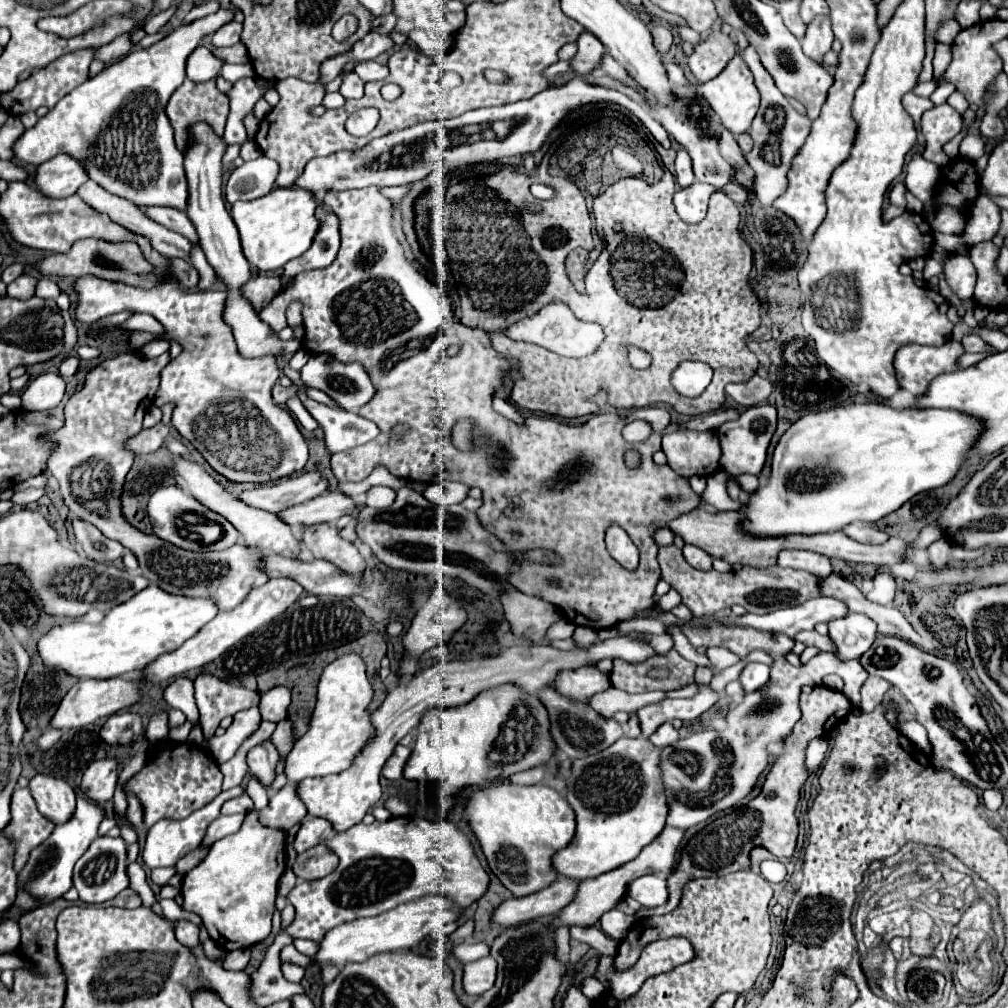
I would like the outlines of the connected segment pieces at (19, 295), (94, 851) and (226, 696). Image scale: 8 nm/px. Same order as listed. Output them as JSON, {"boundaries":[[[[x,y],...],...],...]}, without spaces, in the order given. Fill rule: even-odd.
{"boundaries":[[[[22,273],[18,279],[14,279],[8,285],[8,295],[14,299],[20,299],[20,301],[32,299],[36,295],[36,285],[38,285],[38,279],[34,279],[28,273]]],[[[96,837],[74,865],[74,887],[84,903],[100,905],[128,887],[126,843],[122,837]]],[[[200,673],[194,679],[194,687],[196,705],[200,709],[200,723],[206,739],[214,735],[224,717],[236,715],[242,709],[250,709],[260,701],[256,691],[230,685],[210,673]]]]}

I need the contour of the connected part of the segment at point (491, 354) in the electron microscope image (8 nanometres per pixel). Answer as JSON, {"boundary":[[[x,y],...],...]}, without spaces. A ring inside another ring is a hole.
{"boundary":[[[368,187],[368,189],[352,189],[352,191],[340,191],[340,193],[336,193],[336,191],[327,191],[323,197],[323,205],[325,211],[334,212],[340,217],[342,245],[340,245],[340,251],[338,251],[338,259],[336,259],[330,267],[326,267],[326,269],[322,269],[322,271],[306,271],[306,273],[296,275],[294,281],[292,281],[292,285],[286,287],[286,291],[280,291],[280,293],[278,293],[278,295],[262,309],[260,317],[262,317],[266,323],[270,323],[276,331],[280,331],[282,327],[286,327],[286,309],[288,309],[288,305],[290,305],[292,301],[300,301],[300,303],[302,303],[304,327],[306,327],[306,335],[304,335],[304,347],[306,347],[306,351],[310,351],[310,353],[314,353],[314,355],[322,355],[322,353],[324,353],[324,355],[330,355],[330,357],[334,357],[334,359],[338,359],[338,361],[342,361],[342,363],[354,363],[354,361],[360,363],[360,365],[366,369],[366,373],[370,375],[370,381],[372,381],[374,387],[376,387],[374,397],[372,397],[364,407],[360,407],[358,415],[360,415],[360,417],[366,417],[366,419],[370,419],[370,421],[374,421],[374,423],[378,425],[378,429],[380,429],[380,435],[378,435],[374,441],[366,443],[366,445],[358,445],[358,447],[354,447],[354,449],[350,449],[350,451],[342,451],[342,453],[338,453],[336,457],[332,457],[332,473],[334,473],[334,477],[336,477],[340,483],[342,483],[342,481],[354,481],[354,483],[358,483],[358,481],[364,481],[364,479],[372,473],[374,465],[386,465],[394,477],[400,477],[400,479],[404,479],[404,481],[424,481],[424,483],[430,483],[434,475],[440,475],[440,477],[444,477],[444,479],[448,479],[448,481],[460,481],[460,483],[464,483],[464,485],[468,485],[468,487],[480,487],[480,489],[482,489],[482,507],[476,511],[476,515],[478,515],[482,527],[488,529],[494,537],[502,539],[502,543],[510,549],[510,555],[514,555],[514,573],[508,575],[508,581],[510,581],[514,587],[518,587],[522,593],[532,595],[532,597],[546,599],[548,603],[552,603],[552,605],[556,605],[558,609],[562,609],[562,615],[564,615],[566,621],[570,621],[570,623],[574,623],[574,625],[590,627],[590,629],[594,629],[594,631],[614,627],[614,625],[620,623],[620,621],[634,619],[638,613],[644,613],[644,611],[652,609],[652,607],[656,605],[654,599],[652,599],[652,597],[654,597],[654,587],[656,587],[656,583],[658,583],[658,579],[660,579],[660,567],[658,567],[658,561],[656,561],[658,547],[654,547],[654,541],[652,541],[652,535],[654,535],[654,531],[658,529],[658,527],[654,527],[654,523],[666,523],[666,519],[674,519],[674,517],[682,515],[684,511],[692,511],[692,509],[696,509],[696,507],[700,505],[700,495],[696,495],[696,493],[692,491],[692,487],[690,487],[690,483],[688,483],[686,477],[674,473],[668,465],[656,465],[656,463],[652,461],[652,453],[660,449],[662,431],[664,431],[664,429],[668,427],[668,423],[670,423],[668,411],[666,411],[666,409],[660,409],[660,407],[646,407],[646,409],[636,409],[634,413],[628,413],[626,417],[622,417],[622,415],[618,415],[618,413],[604,413],[604,415],[594,415],[592,419],[588,419],[586,423],[580,425],[571,425],[555,419],[552,416],[531,416],[526,419],[526,425],[518,425],[518,423],[506,419],[504,415],[500,415],[500,413],[496,413],[496,411],[492,409],[492,395],[494,395],[494,392],[497,392],[498,386],[502,386],[506,374],[513,369],[512,366],[507,362],[505,357],[498,355],[498,353],[490,347],[490,339],[488,339],[488,335],[486,335],[484,331],[474,331],[474,329],[468,329],[468,327],[456,323],[454,317],[452,317],[450,301],[448,301],[448,297],[442,293],[442,289],[440,289],[438,285],[434,285],[432,281],[428,281],[420,271],[416,271],[416,269],[406,261],[406,257],[404,257],[404,253],[402,253],[402,247],[400,247],[400,243],[396,241],[396,237],[394,237],[394,233],[392,233],[392,225],[390,225],[392,203],[390,203],[386,197],[382,197],[382,195],[378,193],[378,187]],[[392,329],[404,329],[404,331],[400,331],[400,333],[394,335]],[[446,349],[456,349],[456,351],[454,351],[454,355],[448,355]],[[464,417],[466,417],[466,419],[472,419],[472,423],[474,423],[474,431],[472,431],[472,449],[468,449],[468,451],[460,451],[460,449],[452,443],[452,427],[454,427],[458,421],[462,421]],[[636,419],[642,419],[642,421],[650,423],[650,427],[652,427],[652,433],[650,433],[650,437],[648,437],[644,443],[628,443],[628,441],[622,437],[622,427],[624,427],[626,423],[630,423],[630,421],[636,421]],[[402,421],[410,425],[410,431],[406,433],[406,437],[404,437],[402,441],[392,441],[390,429],[392,429],[396,423],[402,423]],[[626,449],[638,449],[638,451],[640,451],[640,455],[642,455],[642,465],[640,465],[638,469],[628,469],[628,467],[624,465],[624,451],[626,451]],[[610,523],[618,523],[622,529],[626,529],[626,533],[632,537],[634,545],[638,547],[638,551],[640,551],[640,565],[638,565],[636,571],[624,569],[620,563],[616,563],[616,561],[610,557],[610,553],[608,553],[608,549],[606,549],[606,543],[604,543],[604,531],[606,531],[606,527],[608,527]],[[510,531],[518,531],[520,537],[512,537]],[[530,549],[548,549],[548,551],[554,551],[556,557],[558,557],[558,563],[554,563],[554,565],[534,563],[534,561],[528,557],[528,551],[530,551]],[[546,575],[552,575],[552,579],[558,579],[558,581],[560,581],[560,587],[550,587],[550,583],[546,581]]]}

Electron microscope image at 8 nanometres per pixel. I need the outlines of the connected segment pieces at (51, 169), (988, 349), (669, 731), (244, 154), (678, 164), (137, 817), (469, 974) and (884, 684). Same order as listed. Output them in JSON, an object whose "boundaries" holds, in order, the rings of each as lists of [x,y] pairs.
{"boundaries":[[[[56,155],[54,159],[42,163],[32,179],[40,193],[48,199],[70,197],[82,183],[88,181],[82,171],[82,163],[70,159],[68,155]]],[[[966,335],[964,339],[962,339],[962,345],[964,345],[964,349],[966,349],[966,353],[996,353],[996,349],[992,347],[992,345],[988,345],[982,337],[978,337],[978,335]]],[[[664,723],[656,729],[654,735],[650,735],[650,741],[656,745],[656,747],[666,747],[666,745],[672,745],[674,741],[678,741],[678,731],[672,727],[672,723]]],[[[254,141],[244,143],[244,145],[240,147],[240,157],[242,157],[244,161],[252,161],[252,159],[256,159],[256,157],[260,157],[260,155],[262,155],[262,151],[258,151],[258,145],[256,145]]],[[[684,149],[678,151],[676,161],[674,161],[674,167],[676,167],[676,181],[680,183],[680,187],[688,187],[690,183],[694,183],[692,161],[690,161],[690,155]]],[[[128,795],[128,809],[126,809],[126,823],[132,825],[134,829],[142,825],[142,807],[140,801],[134,795]]],[[[478,959],[464,965],[464,991],[468,995],[482,995],[496,981],[496,961]]],[[[870,675],[866,679],[866,683],[862,685],[862,703],[860,703],[860,709],[864,713],[868,711],[874,711],[880,703],[882,703],[882,697],[884,693],[890,689],[892,685],[886,681],[886,679],[880,679],[880,677],[874,677]]]]}

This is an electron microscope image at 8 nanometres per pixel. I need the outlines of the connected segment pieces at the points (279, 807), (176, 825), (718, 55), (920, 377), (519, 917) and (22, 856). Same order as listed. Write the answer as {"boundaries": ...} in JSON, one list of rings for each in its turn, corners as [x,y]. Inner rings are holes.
{"boundaries":[[[[288,783],[274,795],[270,795],[270,803],[266,809],[260,811],[260,819],[268,827],[278,827],[282,831],[292,829],[294,825],[302,823],[308,815],[304,803],[294,795],[294,785]]],[[[238,785],[238,787],[232,787],[232,789],[228,789],[228,791],[222,791],[214,801],[210,801],[206,807],[202,807],[202,809],[198,809],[198,811],[194,811],[194,813],[190,813],[186,819],[182,819],[182,821],[158,821],[150,831],[148,831],[148,837],[146,837],[146,847],[144,847],[144,851],[142,851],[142,859],[144,859],[144,863],[146,863],[146,867],[150,867],[150,869],[154,869],[156,865],[164,865],[164,867],[172,867],[178,859],[182,859],[186,853],[190,853],[190,851],[194,851],[194,849],[198,849],[200,845],[202,845],[202,839],[204,839],[204,831],[206,831],[206,827],[208,827],[208,823],[210,821],[214,821],[218,815],[220,815],[220,807],[222,807],[222,803],[224,801],[228,801],[228,799],[232,799],[232,797],[238,797],[238,795],[242,795],[244,793],[244,789]]],[[[716,19],[710,35],[698,43],[690,55],[688,65],[700,83],[714,79],[736,53],[736,43],[720,31],[720,25],[722,19]]],[[[950,341],[942,347],[902,347],[902,351],[898,351],[896,355],[896,371],[900,377],[900,385],[912,395],[920,397],[936,375],[956,369],[956,357],[962,353],[962,345],[956,341]]],[[[558,877],[552,885],[544,887],[542,891],[536,891],[526,897],[506,899],[494,909],[492,923],[500,925],[504,929],[504,927],[518,927],[518,925],[532,921],[536,917],[542,917],[542,915],[554,915],[572,899],[572,895],[574,895],[572,885],[576,891],[578,883]]],[[[16,789],[10,807],[12,819],[4,831],[14,843],[14,867],[18,869],[26,863],[26,855],[52,833],[54,825],[38,813],[28,789]]]]}

